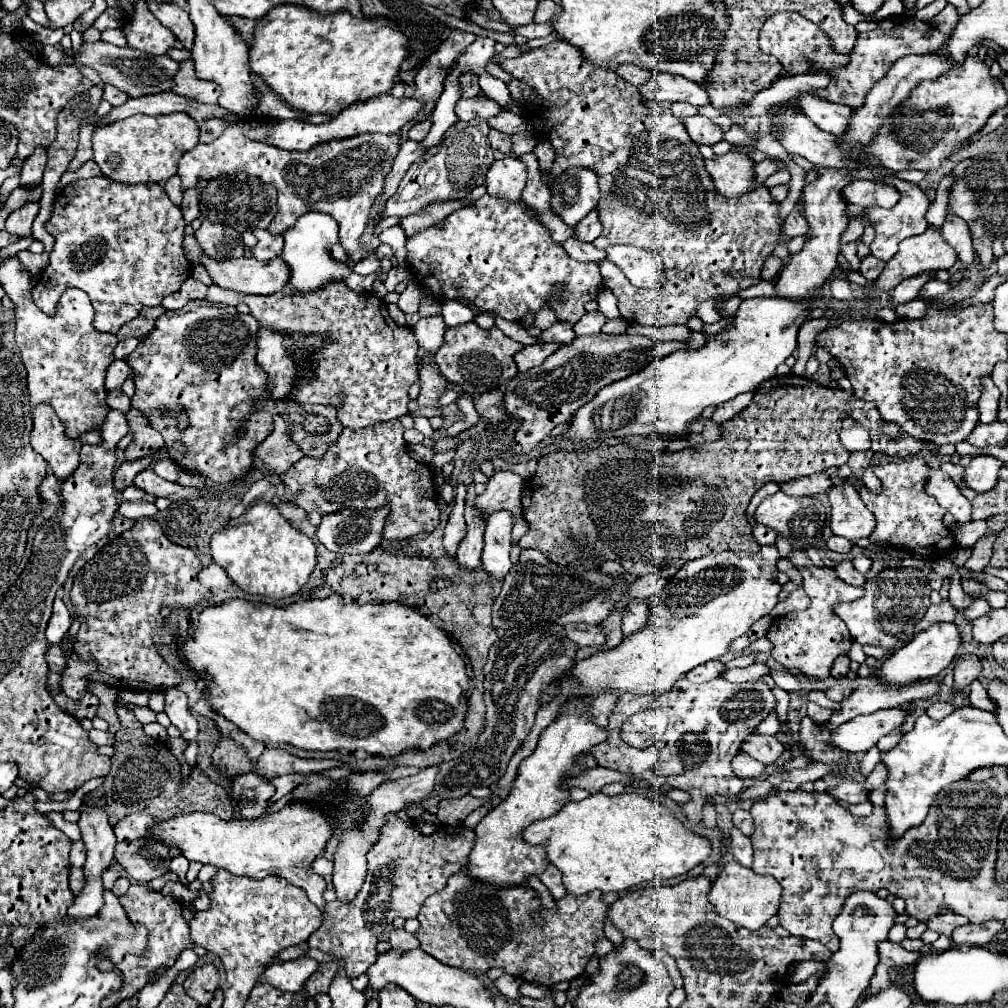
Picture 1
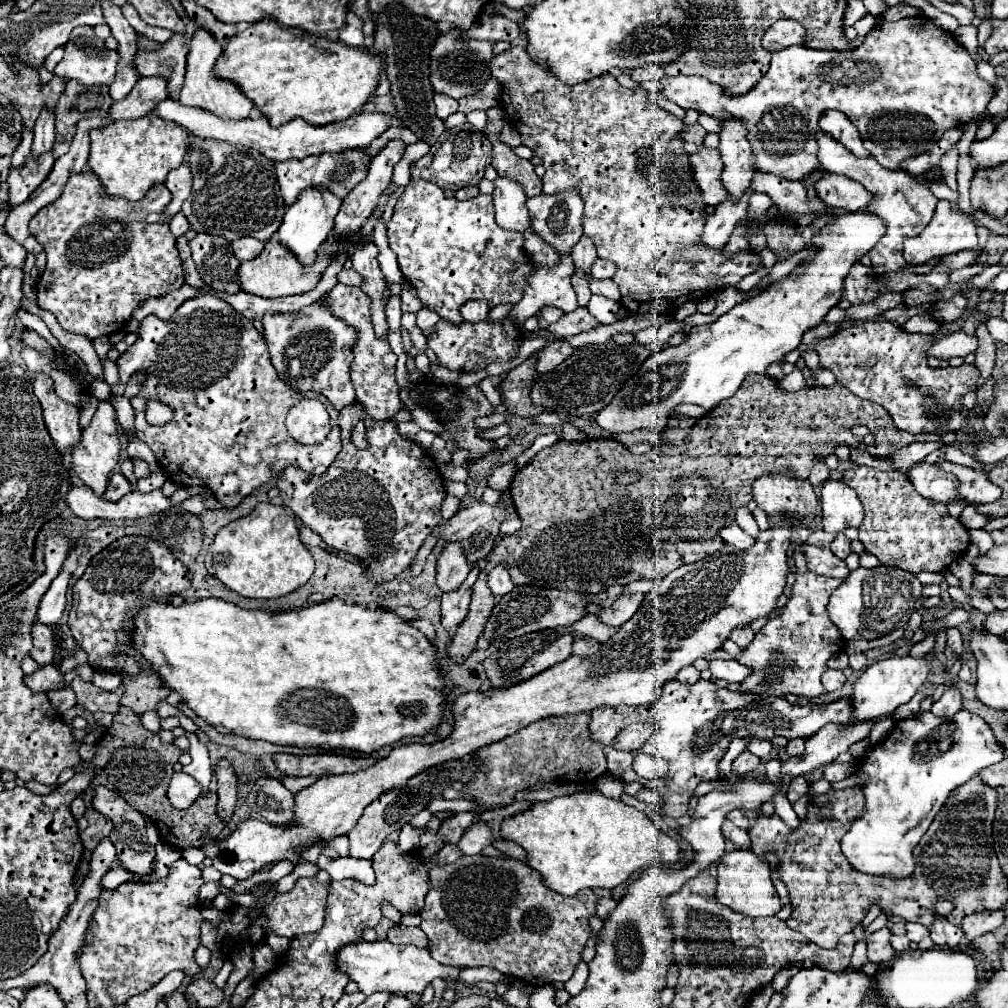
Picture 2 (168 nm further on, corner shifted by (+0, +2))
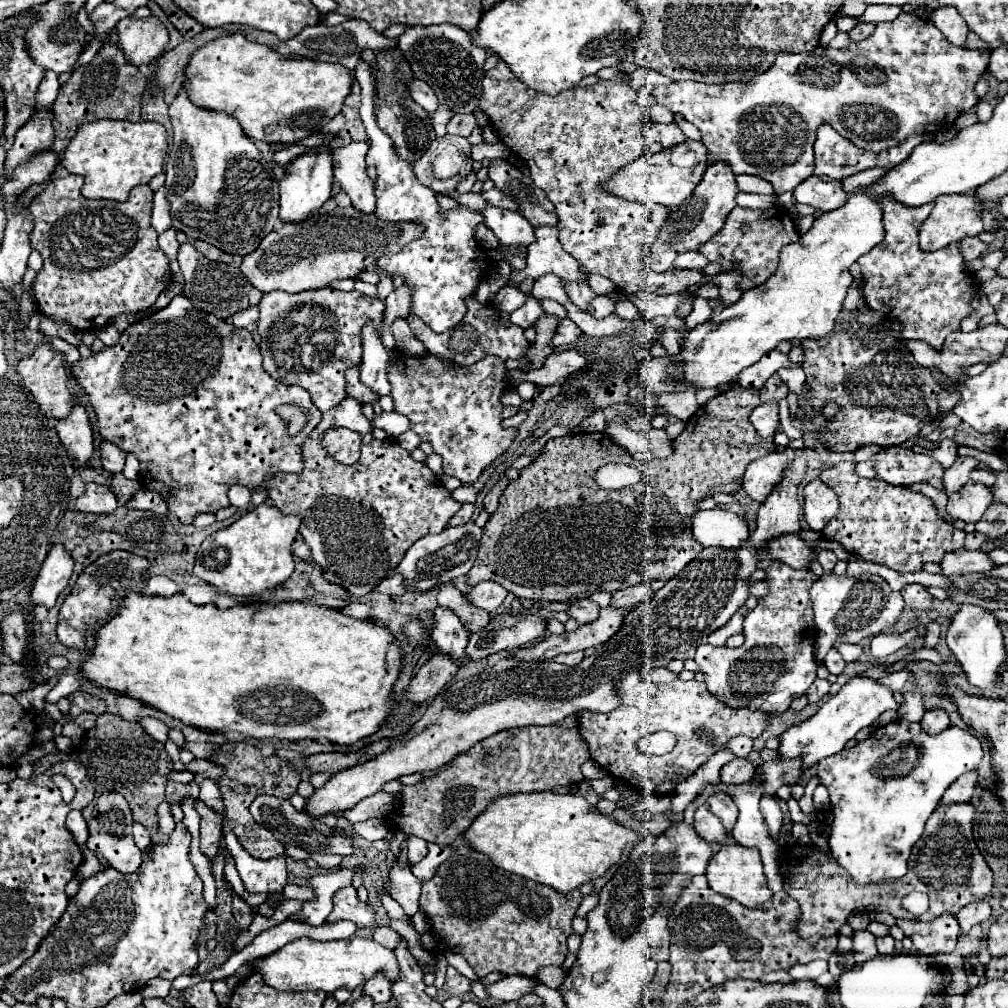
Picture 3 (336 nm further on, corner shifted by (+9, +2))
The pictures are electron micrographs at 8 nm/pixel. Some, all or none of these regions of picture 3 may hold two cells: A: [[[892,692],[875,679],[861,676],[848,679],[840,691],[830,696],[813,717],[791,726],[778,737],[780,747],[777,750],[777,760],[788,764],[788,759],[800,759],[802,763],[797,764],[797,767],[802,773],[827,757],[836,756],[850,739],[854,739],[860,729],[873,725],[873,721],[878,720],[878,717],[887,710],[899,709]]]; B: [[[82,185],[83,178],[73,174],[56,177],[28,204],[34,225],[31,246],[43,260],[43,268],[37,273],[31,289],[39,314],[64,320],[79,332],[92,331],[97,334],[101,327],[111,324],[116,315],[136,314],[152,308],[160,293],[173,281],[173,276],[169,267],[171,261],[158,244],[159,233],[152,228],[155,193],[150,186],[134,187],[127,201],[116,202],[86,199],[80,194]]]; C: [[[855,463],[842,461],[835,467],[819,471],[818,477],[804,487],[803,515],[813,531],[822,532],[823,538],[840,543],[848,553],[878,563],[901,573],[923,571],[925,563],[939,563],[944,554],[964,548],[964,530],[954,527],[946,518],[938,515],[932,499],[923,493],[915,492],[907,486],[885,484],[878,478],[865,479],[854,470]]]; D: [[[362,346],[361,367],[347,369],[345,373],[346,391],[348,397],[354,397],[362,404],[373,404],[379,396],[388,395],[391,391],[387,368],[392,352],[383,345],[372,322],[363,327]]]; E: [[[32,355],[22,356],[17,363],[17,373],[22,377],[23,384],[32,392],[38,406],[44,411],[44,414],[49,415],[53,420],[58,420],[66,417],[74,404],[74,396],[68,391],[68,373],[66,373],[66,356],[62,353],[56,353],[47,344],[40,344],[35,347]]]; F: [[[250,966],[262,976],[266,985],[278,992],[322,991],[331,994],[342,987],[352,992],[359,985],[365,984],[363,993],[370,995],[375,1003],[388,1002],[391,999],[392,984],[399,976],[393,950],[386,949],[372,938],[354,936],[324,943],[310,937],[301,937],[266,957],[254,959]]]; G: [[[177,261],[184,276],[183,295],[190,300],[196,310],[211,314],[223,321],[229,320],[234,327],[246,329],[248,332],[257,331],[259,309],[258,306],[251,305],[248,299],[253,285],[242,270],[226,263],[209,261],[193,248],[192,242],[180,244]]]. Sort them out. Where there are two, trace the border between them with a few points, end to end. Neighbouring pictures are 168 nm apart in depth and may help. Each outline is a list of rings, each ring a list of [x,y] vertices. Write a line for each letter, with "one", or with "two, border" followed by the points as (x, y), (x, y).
A: one
B: one
C: two, border (818, 475), (832, 490), (838, 502), (835, 514), (821, 528), (822, 531)
D: two, border (359, 368), (359, 379), (378, 396)
E: one
F: two, border (392, 982), (379, 971), (372, 975), (365, 983)
G: two, border (251, 307), (236, 312), (230, 320)

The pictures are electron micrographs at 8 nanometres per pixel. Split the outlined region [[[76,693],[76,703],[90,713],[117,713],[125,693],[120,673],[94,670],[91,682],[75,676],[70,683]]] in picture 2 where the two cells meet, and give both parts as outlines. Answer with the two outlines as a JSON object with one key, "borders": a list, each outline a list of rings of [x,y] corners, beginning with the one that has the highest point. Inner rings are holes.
{"borders":[[[[94,670],[91,683],[105,691],[113,691],[121,686],[122,678],[120,673]]],[[[79,675],[74,677],[70,686],[76,693],[76,703],[90,713],[117,713],[121,696],[125,693],[124,684],[121,684],[117,689],[113,689],[113,691],[105,691],[105,689],[81,679]]]]}

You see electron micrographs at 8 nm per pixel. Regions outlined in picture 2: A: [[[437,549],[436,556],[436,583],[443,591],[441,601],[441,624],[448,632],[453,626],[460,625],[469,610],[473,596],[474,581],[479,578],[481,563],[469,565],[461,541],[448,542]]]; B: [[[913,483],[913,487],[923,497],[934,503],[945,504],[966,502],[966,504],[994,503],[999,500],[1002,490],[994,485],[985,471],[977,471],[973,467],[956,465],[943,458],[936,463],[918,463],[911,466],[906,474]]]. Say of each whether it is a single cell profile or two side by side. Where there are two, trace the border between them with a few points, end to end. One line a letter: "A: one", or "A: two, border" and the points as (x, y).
A: two, border (470, 566), (466, 577), (453, 589), (448, 589), (444, 592)
B: two, border (937, 463), (945, 472), (951, 473), (956, 478), (958, 481), (957, 491), (962, 500)

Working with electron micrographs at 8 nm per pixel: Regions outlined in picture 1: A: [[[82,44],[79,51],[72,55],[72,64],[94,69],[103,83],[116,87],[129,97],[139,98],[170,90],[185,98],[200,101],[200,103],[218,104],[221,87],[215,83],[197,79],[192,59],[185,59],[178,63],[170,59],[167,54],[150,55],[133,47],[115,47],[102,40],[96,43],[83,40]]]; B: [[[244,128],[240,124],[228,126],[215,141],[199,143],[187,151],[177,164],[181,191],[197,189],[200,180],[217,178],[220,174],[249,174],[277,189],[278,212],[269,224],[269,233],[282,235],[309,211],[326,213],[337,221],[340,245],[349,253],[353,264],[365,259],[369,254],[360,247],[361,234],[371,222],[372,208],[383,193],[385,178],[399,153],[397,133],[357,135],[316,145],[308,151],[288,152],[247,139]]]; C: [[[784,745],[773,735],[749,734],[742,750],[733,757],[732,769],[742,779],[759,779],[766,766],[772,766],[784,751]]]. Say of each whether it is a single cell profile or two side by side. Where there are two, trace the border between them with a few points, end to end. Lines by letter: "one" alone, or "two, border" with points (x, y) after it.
A: two, border (180, 63), (179, 69), (172, 78), (173, 84), (171, 89)
B: one
C: two, border (742, 750), (750, 754), (757, 761), (762, 762), (765, 766)

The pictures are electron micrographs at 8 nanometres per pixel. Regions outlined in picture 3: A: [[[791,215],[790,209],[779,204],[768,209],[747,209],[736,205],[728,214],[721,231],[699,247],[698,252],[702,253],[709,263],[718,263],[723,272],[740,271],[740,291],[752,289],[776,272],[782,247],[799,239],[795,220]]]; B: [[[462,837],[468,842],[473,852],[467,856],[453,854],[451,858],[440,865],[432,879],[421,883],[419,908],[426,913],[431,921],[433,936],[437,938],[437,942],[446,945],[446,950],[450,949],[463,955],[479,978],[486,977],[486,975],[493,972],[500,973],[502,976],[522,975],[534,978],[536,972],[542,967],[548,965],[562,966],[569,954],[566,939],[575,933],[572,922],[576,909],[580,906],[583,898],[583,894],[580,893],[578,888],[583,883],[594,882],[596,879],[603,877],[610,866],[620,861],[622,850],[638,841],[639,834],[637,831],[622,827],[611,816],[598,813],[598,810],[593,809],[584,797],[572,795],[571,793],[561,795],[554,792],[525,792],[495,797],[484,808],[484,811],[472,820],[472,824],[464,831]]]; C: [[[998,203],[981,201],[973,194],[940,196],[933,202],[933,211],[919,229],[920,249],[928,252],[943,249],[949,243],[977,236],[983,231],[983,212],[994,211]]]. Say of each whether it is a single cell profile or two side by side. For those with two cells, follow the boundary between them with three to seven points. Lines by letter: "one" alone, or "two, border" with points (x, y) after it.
A: one
B: two, border (473, 851), (483, 852), (504, 870), (548, 884), (559, 892), (577, 889)
C: one

